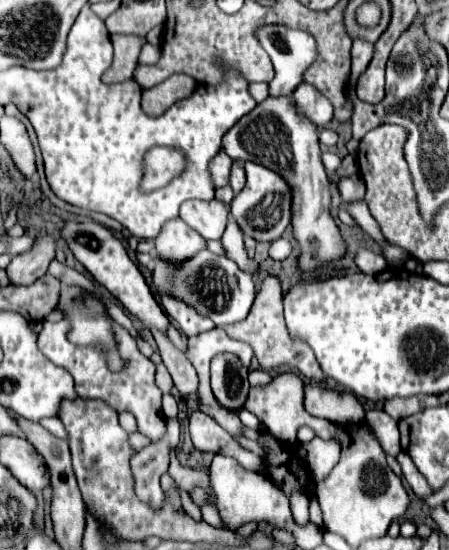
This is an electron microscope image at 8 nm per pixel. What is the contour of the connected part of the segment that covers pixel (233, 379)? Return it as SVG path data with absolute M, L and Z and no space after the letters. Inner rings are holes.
M218 353L212 359L212 393L226 409L242 409L248 397L248 367L232 353Z

